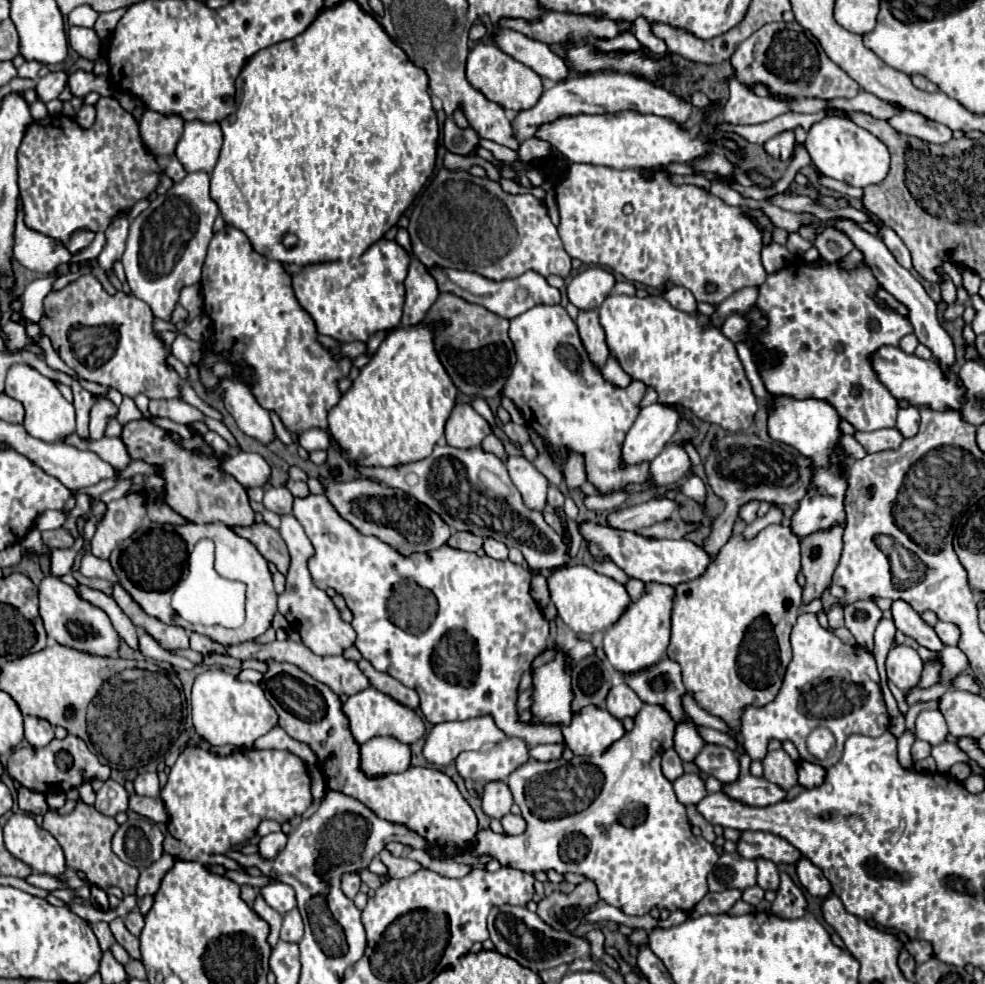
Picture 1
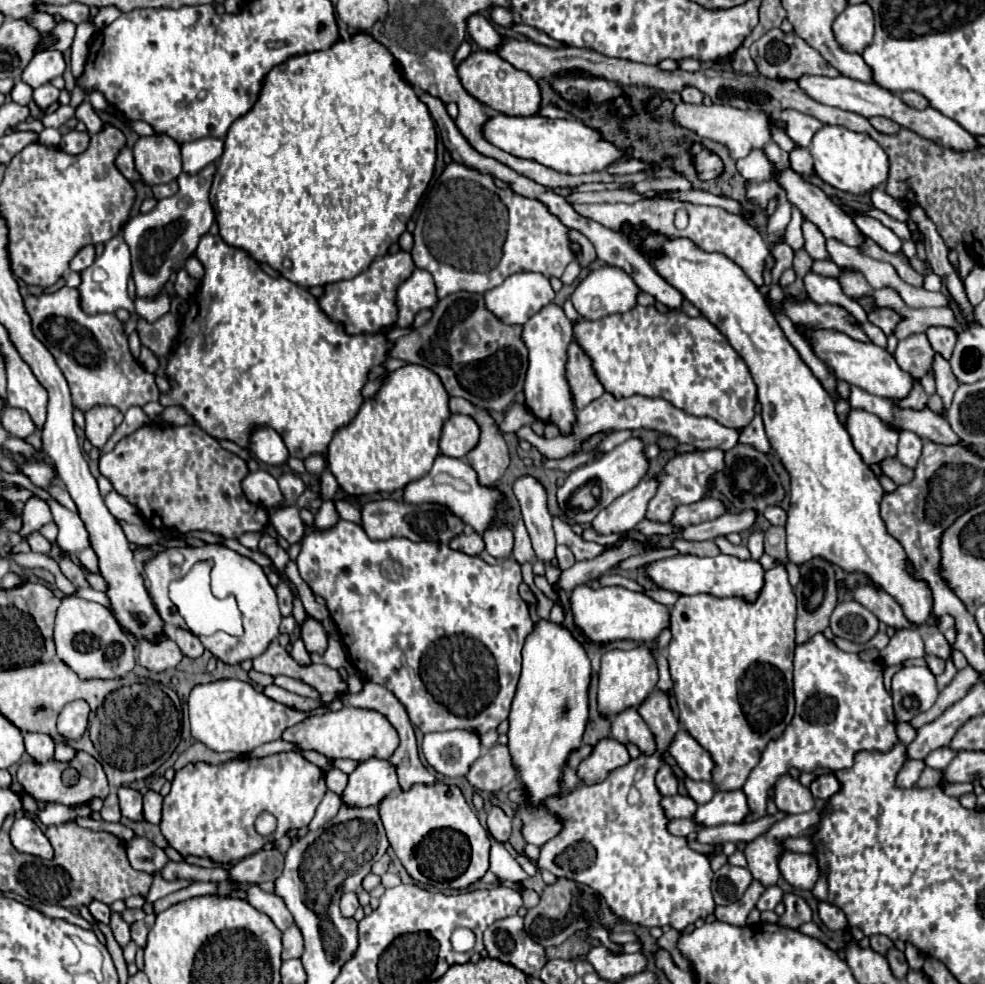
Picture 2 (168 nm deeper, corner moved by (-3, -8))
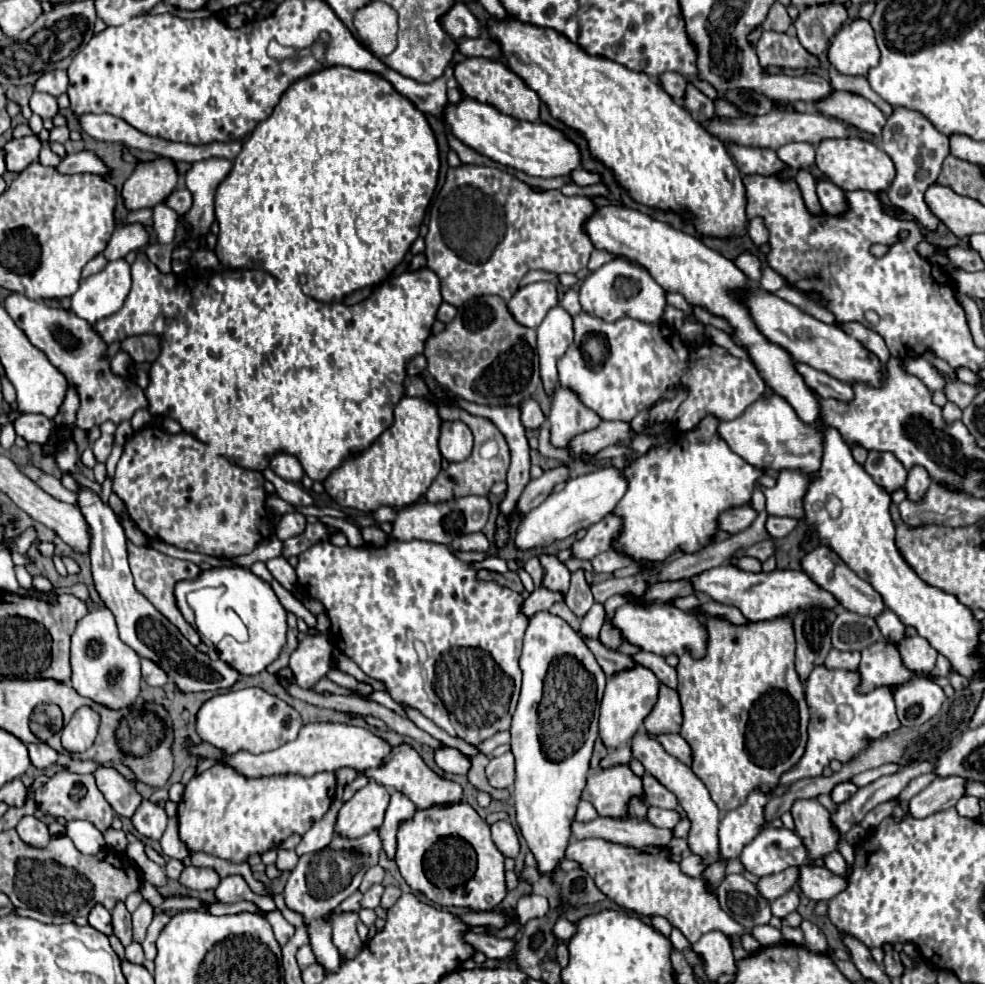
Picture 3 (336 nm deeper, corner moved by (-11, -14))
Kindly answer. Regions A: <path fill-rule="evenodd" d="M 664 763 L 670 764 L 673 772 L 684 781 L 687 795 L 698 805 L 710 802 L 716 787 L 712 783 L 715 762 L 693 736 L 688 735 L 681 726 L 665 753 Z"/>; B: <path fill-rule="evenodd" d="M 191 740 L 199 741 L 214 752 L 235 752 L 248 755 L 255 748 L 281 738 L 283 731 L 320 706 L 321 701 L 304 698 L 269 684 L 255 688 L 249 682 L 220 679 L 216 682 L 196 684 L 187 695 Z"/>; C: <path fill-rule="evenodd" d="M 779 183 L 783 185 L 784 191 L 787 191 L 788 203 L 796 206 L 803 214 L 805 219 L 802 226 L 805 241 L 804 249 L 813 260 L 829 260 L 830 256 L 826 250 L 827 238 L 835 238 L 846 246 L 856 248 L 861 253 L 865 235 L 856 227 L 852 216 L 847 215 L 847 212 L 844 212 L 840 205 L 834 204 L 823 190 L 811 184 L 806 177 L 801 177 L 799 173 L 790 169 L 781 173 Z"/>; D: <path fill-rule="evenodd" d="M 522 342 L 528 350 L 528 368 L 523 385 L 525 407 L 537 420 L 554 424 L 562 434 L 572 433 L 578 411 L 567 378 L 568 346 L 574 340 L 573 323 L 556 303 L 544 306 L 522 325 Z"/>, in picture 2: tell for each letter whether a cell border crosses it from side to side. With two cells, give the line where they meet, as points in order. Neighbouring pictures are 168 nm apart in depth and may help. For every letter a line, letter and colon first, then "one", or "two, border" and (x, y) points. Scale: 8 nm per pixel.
A: two, border (668, 752), (687, 777), (693, 780), (711, 782)
B: two, border (261, 688), (269, 697), (285, 705), (302, 710), (306, 714)
C: two, border (805, 220), (811, 222), (826, 238)
D: one

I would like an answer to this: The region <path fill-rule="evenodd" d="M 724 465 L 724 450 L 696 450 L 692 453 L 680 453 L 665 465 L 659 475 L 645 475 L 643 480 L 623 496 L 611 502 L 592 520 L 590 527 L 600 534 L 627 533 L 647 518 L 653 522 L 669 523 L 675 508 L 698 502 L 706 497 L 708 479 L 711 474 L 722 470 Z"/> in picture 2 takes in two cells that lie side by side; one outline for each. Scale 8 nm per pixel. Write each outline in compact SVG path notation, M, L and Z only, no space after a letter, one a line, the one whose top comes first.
M696 450L692 453L680 453L676 458L665 465L663 472L656 475L659 488L655 496L649 501L646 518L653 522L669 523L675 508L698 502L706 497L708 479L711 474L722 470L724 465L724 450Z
M645 475L643 480L623 496L611 502L592 520L590 527L600 534L627 533L646 518L649 501L659 488L656 475Z

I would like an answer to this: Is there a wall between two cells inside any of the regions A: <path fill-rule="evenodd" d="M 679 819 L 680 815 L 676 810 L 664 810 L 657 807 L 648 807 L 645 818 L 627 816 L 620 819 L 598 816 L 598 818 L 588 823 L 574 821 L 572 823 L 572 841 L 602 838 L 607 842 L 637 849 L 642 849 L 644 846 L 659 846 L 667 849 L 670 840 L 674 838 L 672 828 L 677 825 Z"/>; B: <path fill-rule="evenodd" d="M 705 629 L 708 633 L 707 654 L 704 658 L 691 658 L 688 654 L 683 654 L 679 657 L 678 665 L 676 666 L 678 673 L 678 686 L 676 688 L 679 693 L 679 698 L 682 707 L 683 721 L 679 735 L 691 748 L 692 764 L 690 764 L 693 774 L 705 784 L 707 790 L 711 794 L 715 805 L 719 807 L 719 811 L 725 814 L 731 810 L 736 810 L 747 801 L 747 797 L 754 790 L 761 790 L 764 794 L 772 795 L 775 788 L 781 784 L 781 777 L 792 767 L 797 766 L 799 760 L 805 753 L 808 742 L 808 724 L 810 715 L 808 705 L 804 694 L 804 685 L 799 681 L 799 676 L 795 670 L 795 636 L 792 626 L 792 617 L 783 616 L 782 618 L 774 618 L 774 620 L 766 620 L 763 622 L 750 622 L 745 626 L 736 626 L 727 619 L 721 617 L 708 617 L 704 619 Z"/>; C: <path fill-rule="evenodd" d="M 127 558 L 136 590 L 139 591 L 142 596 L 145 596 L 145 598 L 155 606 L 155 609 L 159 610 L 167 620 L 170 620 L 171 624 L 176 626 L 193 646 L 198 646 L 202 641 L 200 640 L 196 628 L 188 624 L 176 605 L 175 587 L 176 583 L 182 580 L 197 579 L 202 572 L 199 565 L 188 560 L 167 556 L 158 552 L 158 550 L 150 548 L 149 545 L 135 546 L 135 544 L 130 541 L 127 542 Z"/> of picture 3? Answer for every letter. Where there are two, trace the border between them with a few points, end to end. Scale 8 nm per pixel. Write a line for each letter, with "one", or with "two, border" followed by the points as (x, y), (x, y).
A: two, border (645, 818), (652, 825), (671, 829)
B: one
C: one

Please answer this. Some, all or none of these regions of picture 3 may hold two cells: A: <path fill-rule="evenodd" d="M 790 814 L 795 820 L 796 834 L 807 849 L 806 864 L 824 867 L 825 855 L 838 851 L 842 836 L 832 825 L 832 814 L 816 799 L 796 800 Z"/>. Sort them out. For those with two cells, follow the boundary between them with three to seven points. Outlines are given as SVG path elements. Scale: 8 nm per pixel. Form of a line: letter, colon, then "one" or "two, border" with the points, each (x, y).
A: one

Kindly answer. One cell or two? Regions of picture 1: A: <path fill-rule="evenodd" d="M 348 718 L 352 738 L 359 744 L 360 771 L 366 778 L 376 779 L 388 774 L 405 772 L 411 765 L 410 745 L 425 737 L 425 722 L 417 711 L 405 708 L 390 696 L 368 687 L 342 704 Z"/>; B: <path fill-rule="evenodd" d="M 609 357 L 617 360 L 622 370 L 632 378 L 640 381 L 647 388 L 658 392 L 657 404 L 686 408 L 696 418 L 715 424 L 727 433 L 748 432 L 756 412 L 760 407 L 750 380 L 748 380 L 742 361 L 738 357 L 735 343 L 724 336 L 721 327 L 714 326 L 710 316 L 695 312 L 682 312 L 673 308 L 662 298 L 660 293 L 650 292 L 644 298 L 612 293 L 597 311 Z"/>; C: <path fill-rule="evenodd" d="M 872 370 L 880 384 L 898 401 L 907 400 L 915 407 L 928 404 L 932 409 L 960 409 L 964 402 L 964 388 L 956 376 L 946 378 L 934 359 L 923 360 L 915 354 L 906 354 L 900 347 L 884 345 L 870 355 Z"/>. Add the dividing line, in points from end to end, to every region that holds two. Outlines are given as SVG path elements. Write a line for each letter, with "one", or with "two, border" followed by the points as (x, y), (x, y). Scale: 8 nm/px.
A: two, border (359, 745), (371, 737), (377, 736), (389, 736), (409, 745)
B: one
C: one

